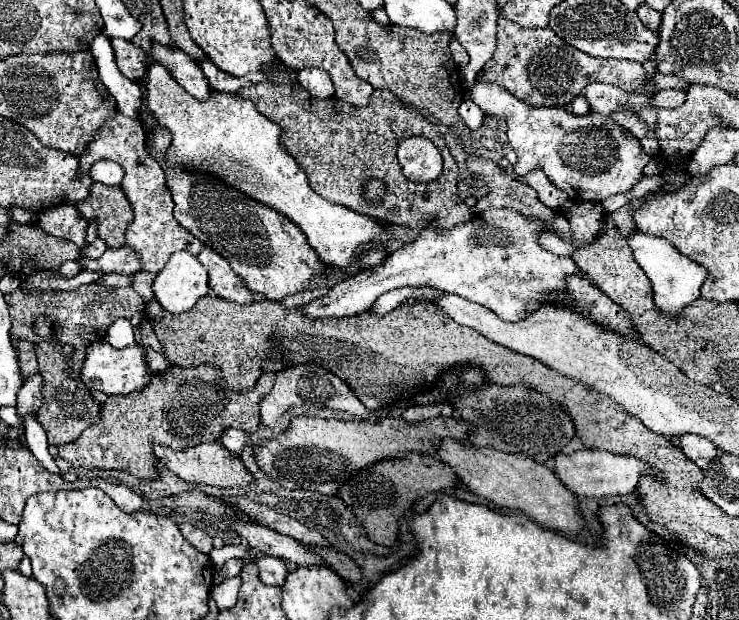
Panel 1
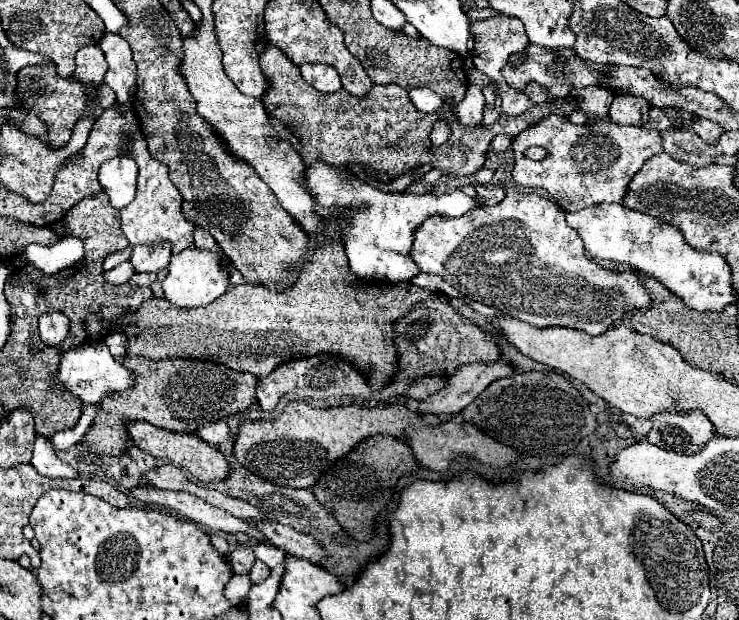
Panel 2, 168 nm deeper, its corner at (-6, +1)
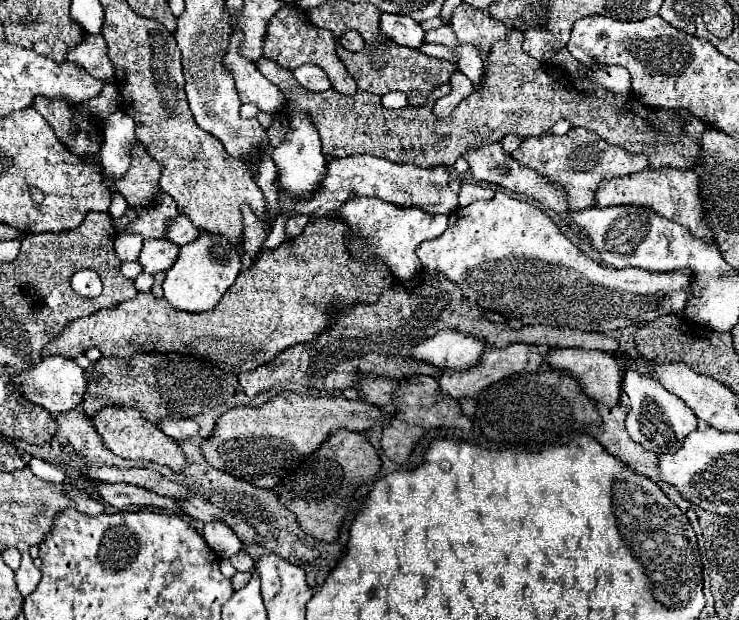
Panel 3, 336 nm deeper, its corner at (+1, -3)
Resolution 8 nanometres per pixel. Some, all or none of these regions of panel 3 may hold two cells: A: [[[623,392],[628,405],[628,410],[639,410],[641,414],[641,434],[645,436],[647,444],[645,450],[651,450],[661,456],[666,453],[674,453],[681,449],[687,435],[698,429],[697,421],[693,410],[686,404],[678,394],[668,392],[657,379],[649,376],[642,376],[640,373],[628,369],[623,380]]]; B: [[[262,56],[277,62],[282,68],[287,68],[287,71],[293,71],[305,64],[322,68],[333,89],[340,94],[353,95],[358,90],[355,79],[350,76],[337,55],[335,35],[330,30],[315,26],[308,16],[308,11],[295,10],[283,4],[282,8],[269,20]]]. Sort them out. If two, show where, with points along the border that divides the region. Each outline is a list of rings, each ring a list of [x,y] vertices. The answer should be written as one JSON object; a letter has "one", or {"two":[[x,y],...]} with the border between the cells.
{"A":"one","B":"one"}

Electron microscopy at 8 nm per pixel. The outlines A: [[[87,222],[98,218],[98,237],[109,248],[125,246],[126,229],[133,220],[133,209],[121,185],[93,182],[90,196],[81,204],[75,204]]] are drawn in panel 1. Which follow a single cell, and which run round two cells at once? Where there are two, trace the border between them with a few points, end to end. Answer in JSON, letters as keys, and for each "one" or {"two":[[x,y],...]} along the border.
{"A":"one"}

